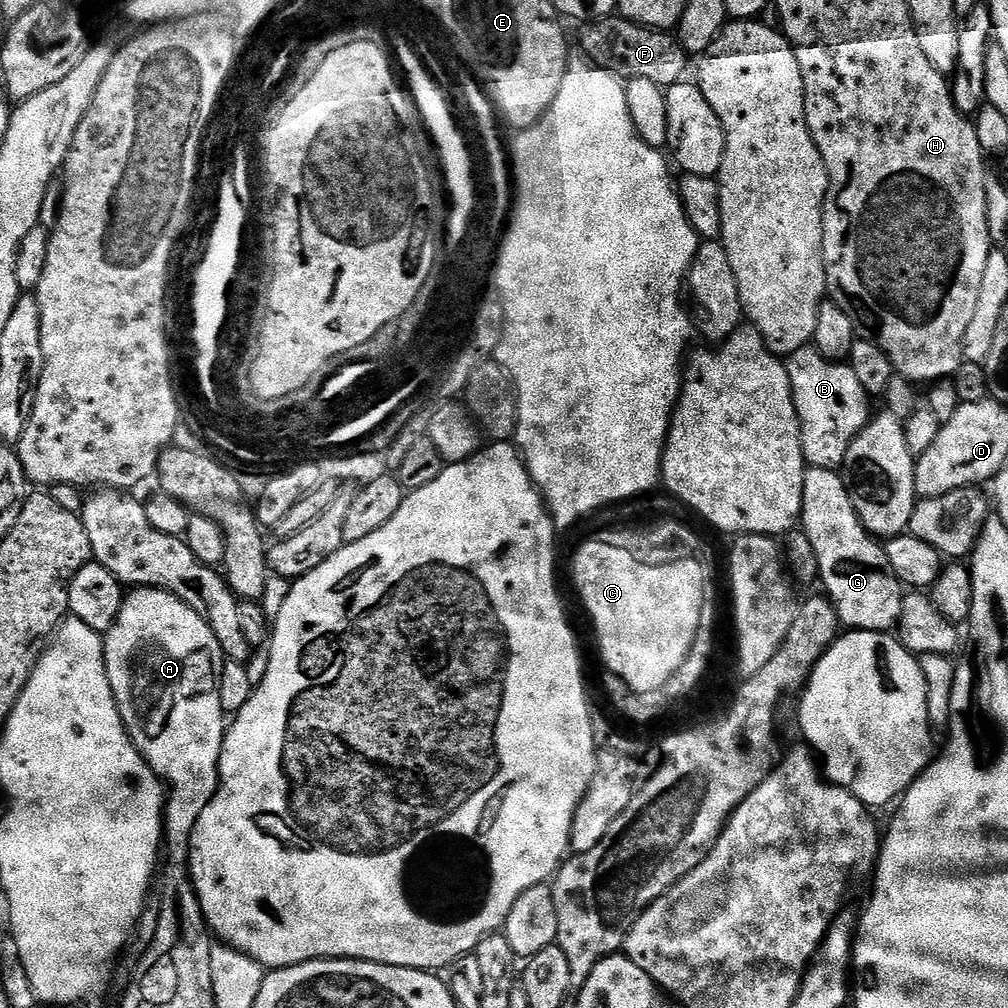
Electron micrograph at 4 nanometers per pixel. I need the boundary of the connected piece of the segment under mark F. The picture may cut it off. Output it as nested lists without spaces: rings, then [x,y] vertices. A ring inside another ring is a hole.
[[[605,18],[589,23],[580,36],[580,48],[585,57],[597,68],[614,72],[625,81],[650,78],[660,88],[668,89],[685,79],[690,57],[675,35],[659,28],[644,28],[632,20]]]

